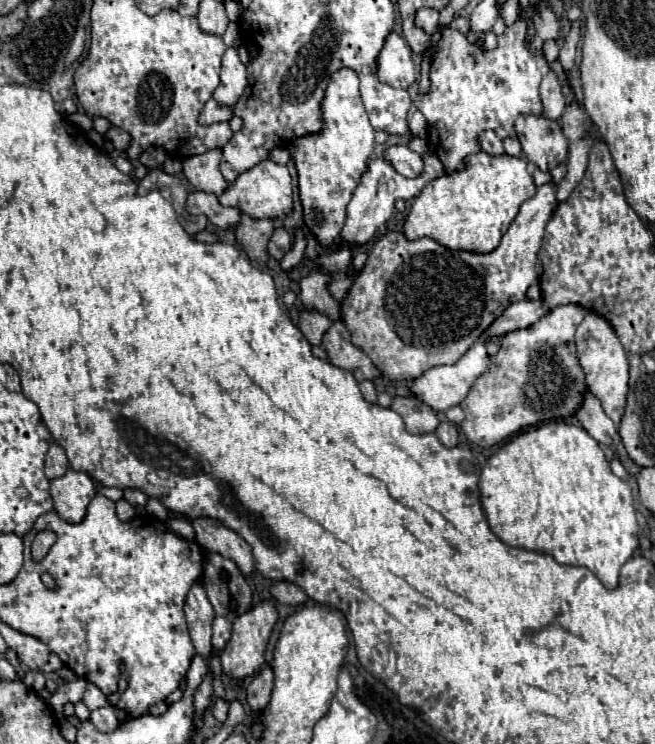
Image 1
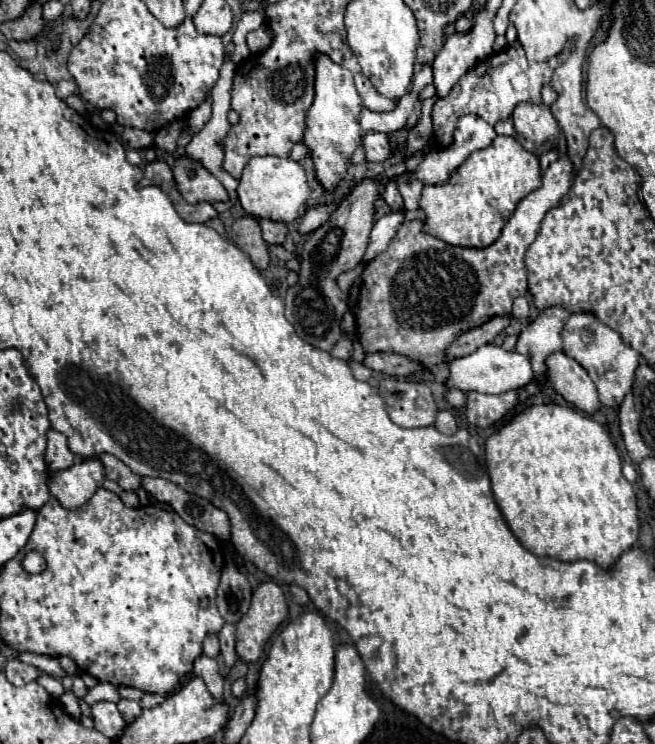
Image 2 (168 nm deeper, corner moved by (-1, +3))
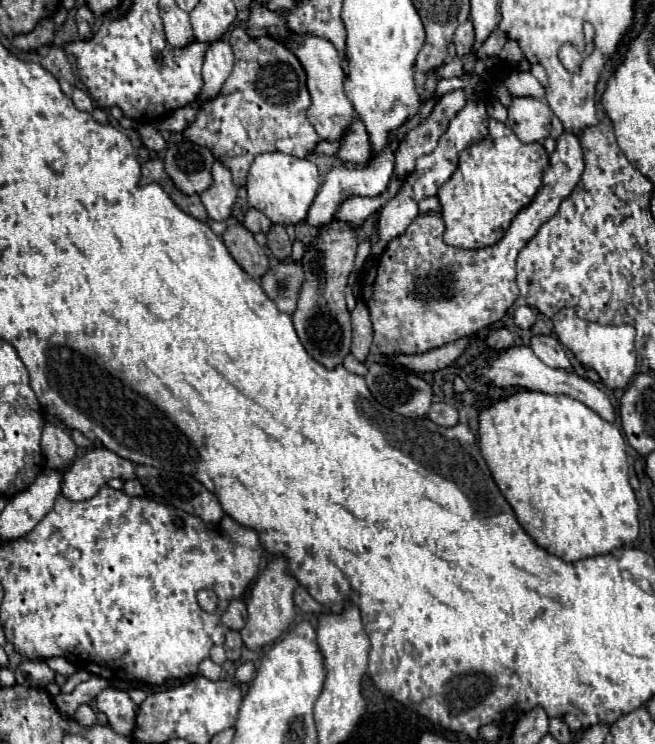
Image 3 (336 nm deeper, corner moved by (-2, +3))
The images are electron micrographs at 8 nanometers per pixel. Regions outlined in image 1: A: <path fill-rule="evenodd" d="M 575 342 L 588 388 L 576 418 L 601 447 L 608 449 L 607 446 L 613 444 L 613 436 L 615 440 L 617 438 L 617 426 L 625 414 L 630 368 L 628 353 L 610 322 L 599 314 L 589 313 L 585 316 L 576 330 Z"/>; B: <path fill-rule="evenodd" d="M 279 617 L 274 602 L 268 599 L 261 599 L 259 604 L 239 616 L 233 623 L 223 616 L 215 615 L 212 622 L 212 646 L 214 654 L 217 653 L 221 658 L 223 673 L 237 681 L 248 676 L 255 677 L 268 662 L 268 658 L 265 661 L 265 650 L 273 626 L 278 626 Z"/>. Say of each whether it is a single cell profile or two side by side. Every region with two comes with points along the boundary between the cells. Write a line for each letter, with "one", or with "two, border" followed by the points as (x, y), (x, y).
A: two, border (588, 390), (599, 402), (604, 413), (617, 425)
B: two, border (232, 623), (230, 635), (218, 653)

